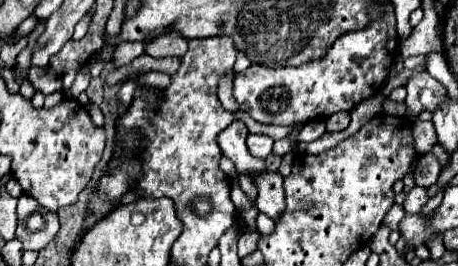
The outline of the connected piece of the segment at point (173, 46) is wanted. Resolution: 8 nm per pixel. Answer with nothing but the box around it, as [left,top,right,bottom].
[145,31,187,59]

